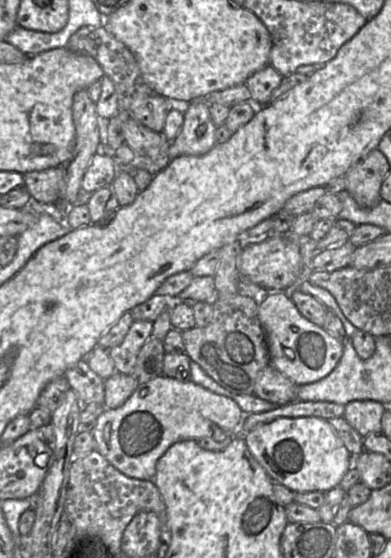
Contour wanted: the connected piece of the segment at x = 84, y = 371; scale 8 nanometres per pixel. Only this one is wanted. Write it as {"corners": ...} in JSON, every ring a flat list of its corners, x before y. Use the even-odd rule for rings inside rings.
{"corners":[[85,359,68,369,64,377,77,394,82,405,103,406,105,398,104,380,91,370]]}

